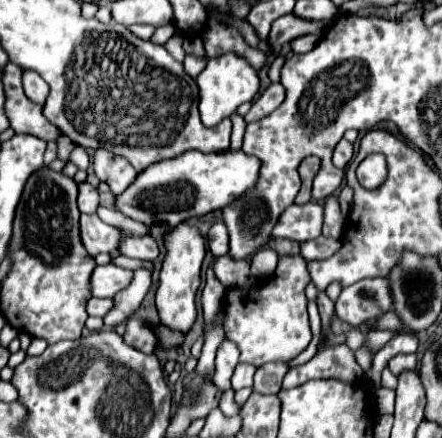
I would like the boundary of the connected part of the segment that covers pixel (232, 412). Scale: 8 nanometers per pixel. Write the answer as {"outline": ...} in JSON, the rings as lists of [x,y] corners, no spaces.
{"outline":[[[228,389],[228,391],[222,393],[218,407],[220,407],[220,411],[222,411],[226,417],[236,417],[236,415],[240,415],[240,409],[242,409],[242,405],[236,405],[236,403],[234,403],[234,391],[232,391],[232,389]]]}

